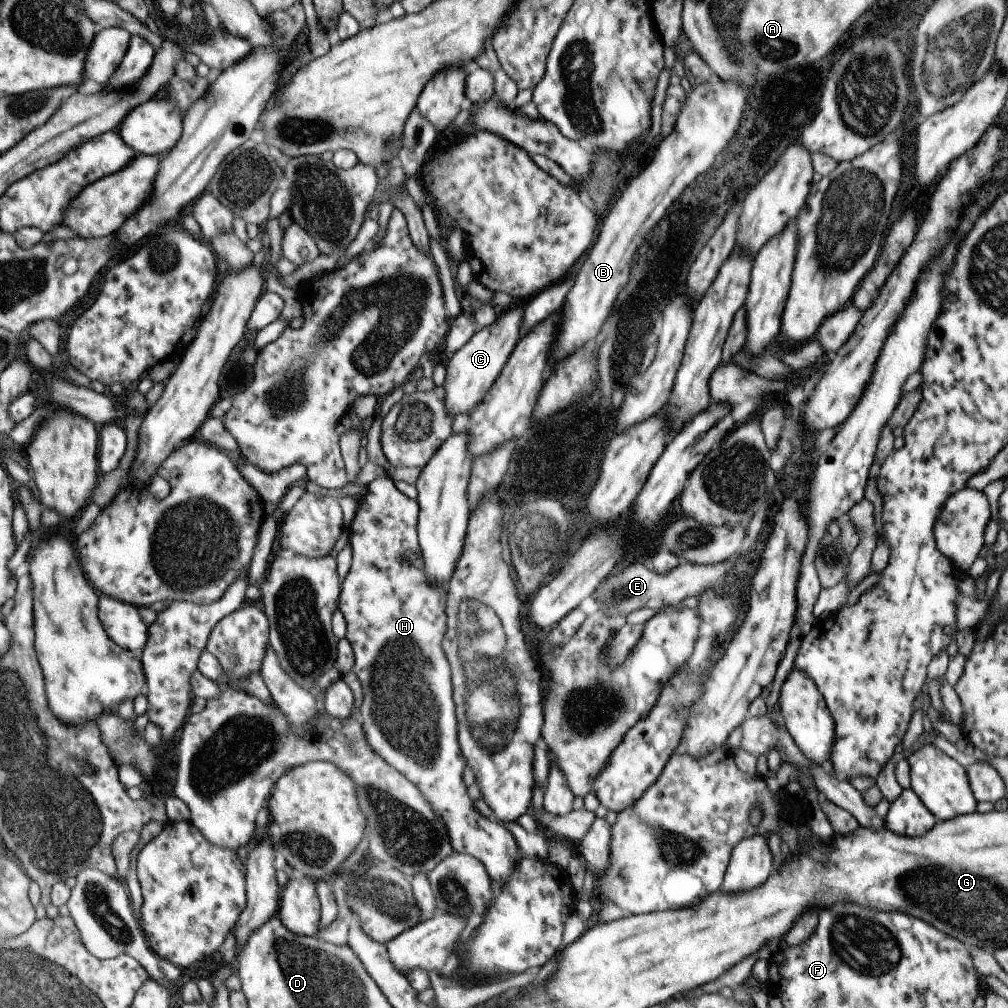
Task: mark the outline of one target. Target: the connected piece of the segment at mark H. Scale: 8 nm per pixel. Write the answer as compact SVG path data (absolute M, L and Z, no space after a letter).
M381 476L377 480L373 480L369 484L369 492L367 496L359 500L356 515L353 522L350 524L349 540L353 548L353 567L349 575L342 582L342 597L338 604L339 609L343 612L347 620L348 632L346 639L349 640L354 649L356 662L354 672L361 682L363 682L363 705L360 707L360 712L363 718L364 731L370 746L374 748L375 752L379 754L387 763L390 763L396 770L405 774L407 778L419 786L419 790L423 792L431 800L431 806L434 811L437 811L439 818L443 818L443 822L447 824L447 830L450 831L450 843L456 853L466 853L473 855L475 859L482 862L482 866L489 874L490 882L504 883L510 880L509 872L514 874L513 864L517 866L517 853L519 848L513 842L511 834L499 824L493 822L489 818L485 818L471 806L471 798L467 796L465 784L461 780L463 776L463 768L465 768L465 760L459 752L459 744L457 744L457 734L455 734L455 714L453 714L453 700L451 700L451 666L450 660L447 659L446 651L444 650L444 642L448 630L448 615L445 614L447 610L447 589L439 584L433 584L425 572L425 560L421 554L421 546L418 536L418 526L420 516L420 505L418 500L413 500L409 496L405 496L403 492L399 491L396 482L387 476Z

